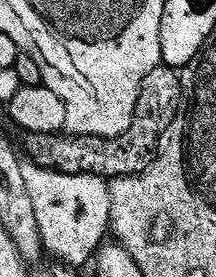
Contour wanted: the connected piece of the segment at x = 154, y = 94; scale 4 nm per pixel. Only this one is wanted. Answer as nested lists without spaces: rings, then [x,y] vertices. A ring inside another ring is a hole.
[[[159,64],[145,79],[143,93],[135,112],[135,121],[127,133],[120,137],[76,137],[61,133],[27,133],[27,153],[34,164],[45,169],[56,169],[58,173],[78,175],[87,173],[91,177],[114,179],[132,177],[145,173],[156,164],[155,152],[163,137],[163,125],[175,125],[185,117],[185,97],[183,101],[183,81],[180,70]]]

